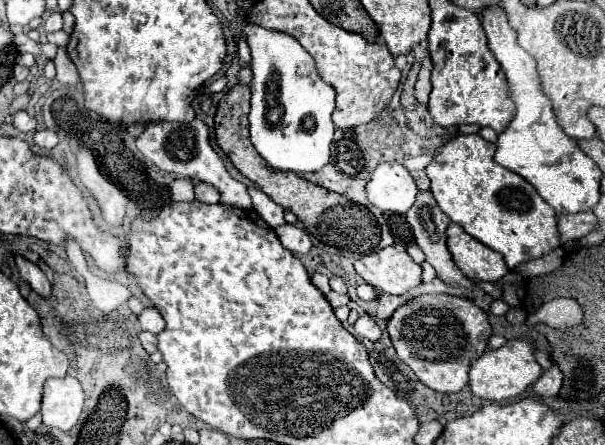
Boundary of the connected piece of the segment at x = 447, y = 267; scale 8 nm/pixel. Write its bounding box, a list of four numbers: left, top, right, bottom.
[406,192,476,288]

